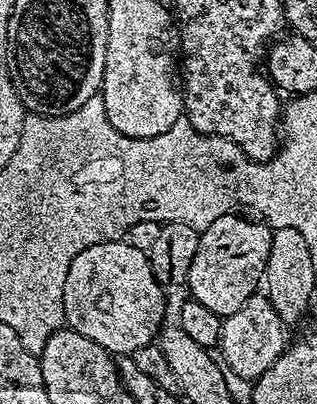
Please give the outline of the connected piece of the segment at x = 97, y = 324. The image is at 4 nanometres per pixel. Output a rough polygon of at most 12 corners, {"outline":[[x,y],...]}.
{"outline":[[83,250],[68,273],[80,333],[113,356],[153,345],[164,290],[149,251]]}

